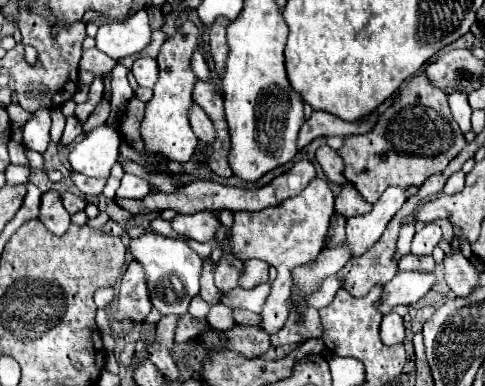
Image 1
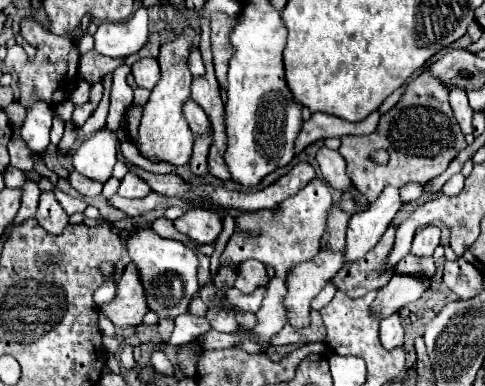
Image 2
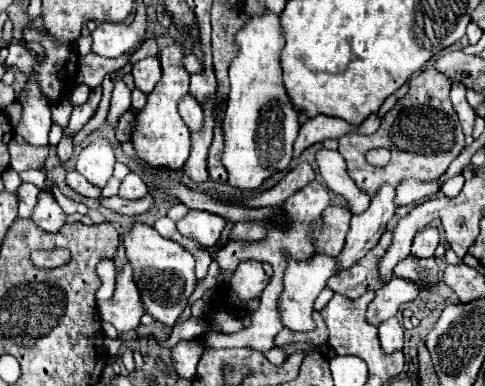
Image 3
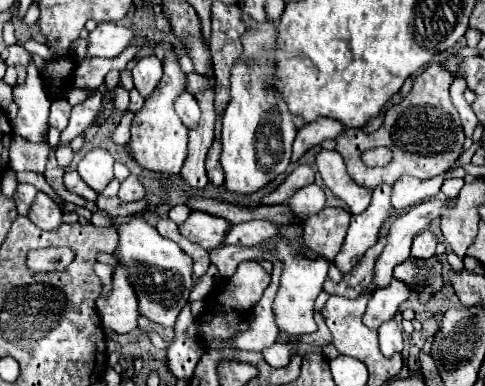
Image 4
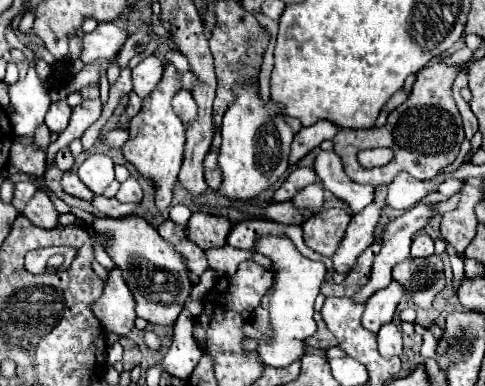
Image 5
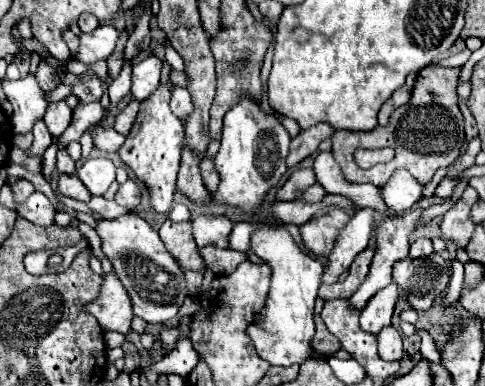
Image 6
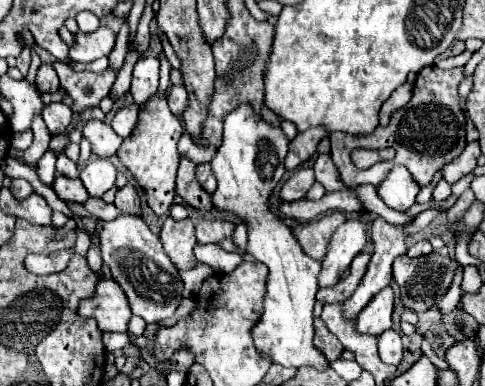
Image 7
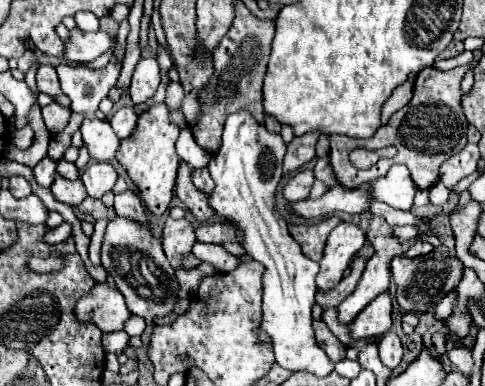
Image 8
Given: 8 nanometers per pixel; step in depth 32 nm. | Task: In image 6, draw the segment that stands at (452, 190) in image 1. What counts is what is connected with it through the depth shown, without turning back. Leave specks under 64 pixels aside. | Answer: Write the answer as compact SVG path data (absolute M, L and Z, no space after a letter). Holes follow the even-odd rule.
M444 178L444 180L438 184L438 188L436 188L434 196L438 196L438 198L446 200L446 198L450 198L450 196L452 196L454 186L456 186L456 180L448 180L448 178Z

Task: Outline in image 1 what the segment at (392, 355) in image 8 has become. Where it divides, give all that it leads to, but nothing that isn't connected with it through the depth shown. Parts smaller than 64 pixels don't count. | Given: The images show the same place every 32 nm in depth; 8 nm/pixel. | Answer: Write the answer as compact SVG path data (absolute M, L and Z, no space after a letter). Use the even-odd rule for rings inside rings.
M392 312L392 314L382 318L380 338L382 338L382 342L386 346L394 346L394 344L404 342L404 322L396 312Z

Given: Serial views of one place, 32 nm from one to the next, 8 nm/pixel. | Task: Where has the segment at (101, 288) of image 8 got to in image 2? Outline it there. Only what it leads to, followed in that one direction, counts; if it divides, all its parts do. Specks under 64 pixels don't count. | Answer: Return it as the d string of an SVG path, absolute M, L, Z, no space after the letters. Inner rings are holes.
M128 264L118 280L116 296L112 302L100 306L102 314L118 328L134 328L142 322L148 312L144 288L138 278L138 270L134 264Z

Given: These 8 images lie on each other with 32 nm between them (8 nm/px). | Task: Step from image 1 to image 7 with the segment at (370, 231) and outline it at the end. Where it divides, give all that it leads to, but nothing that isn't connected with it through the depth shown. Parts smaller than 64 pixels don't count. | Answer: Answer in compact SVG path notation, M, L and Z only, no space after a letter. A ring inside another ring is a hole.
M348 220L344 222L330 240L328 252L322 260L322 272L318 286L332 286L336 284L342 274L348 270L354 256L366 246L368 242L368 226L364 220Z

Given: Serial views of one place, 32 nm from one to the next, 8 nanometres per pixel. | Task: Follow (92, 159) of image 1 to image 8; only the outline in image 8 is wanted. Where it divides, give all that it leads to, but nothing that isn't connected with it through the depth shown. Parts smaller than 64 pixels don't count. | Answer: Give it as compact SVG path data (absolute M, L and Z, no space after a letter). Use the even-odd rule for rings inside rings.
M88 162L88 166L82 170L80 180L86 186L86 192L90 198L102 198L106 192L110 192L118 180L118 174L112 164L108 162Z

